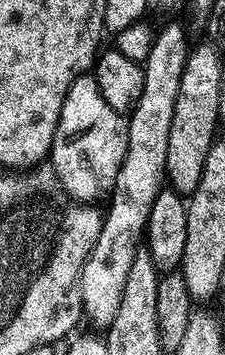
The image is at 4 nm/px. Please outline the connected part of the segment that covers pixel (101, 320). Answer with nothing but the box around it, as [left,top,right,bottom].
[82,20,188,332]

